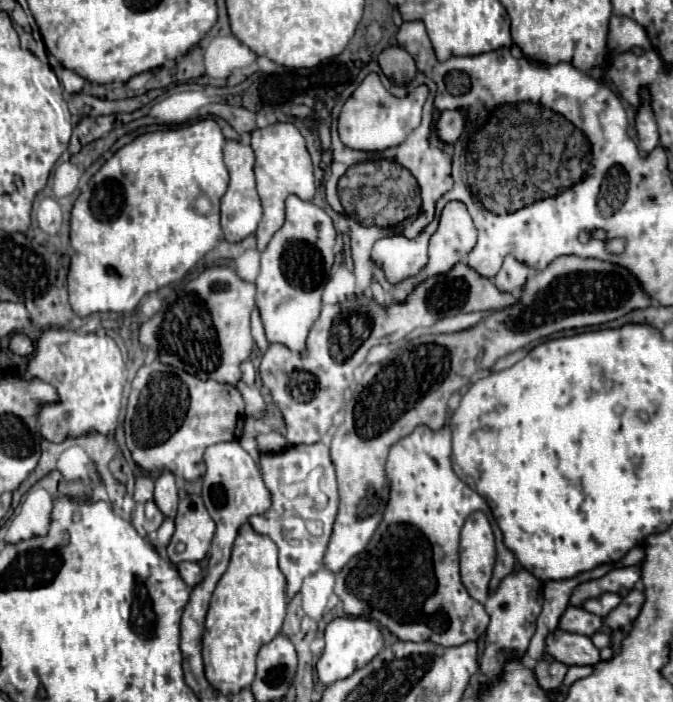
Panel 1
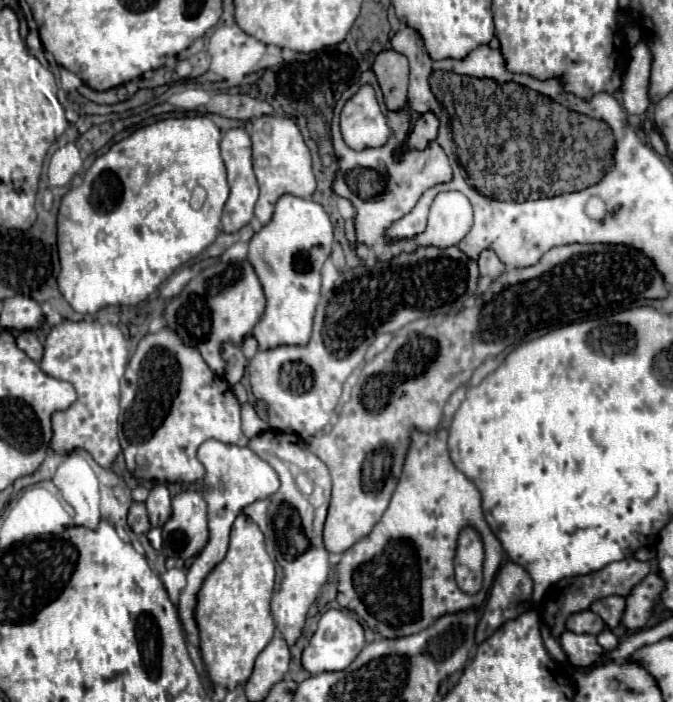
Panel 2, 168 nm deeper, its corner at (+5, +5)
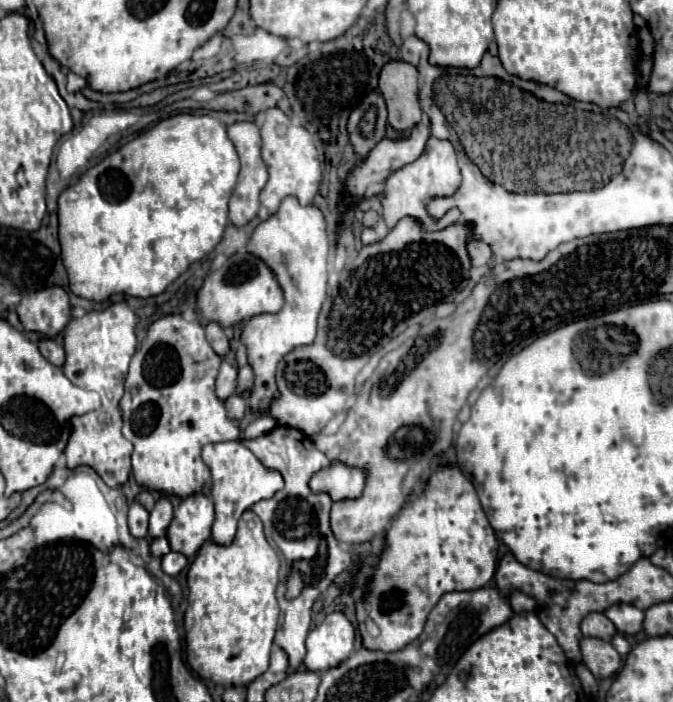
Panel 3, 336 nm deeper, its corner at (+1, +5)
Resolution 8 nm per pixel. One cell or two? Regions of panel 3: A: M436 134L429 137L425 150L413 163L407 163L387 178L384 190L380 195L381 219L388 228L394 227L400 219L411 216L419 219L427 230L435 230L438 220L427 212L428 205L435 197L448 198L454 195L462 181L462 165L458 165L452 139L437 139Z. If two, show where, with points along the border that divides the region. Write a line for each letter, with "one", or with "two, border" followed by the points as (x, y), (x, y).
A: one

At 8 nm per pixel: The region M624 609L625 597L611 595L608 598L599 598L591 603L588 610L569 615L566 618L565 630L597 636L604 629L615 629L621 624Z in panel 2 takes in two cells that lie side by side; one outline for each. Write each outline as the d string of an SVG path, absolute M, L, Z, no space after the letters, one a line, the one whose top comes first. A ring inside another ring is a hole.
M611 595L608 598L599 598L599 600L591 603L589 609L602 618L607 628L615 629L621 624L625 609L625 597Z
M592 610L580 611L569 615L566 618L565 630L572 631L578 634L590 634L597 636L604 631L607 626L596 613Z

